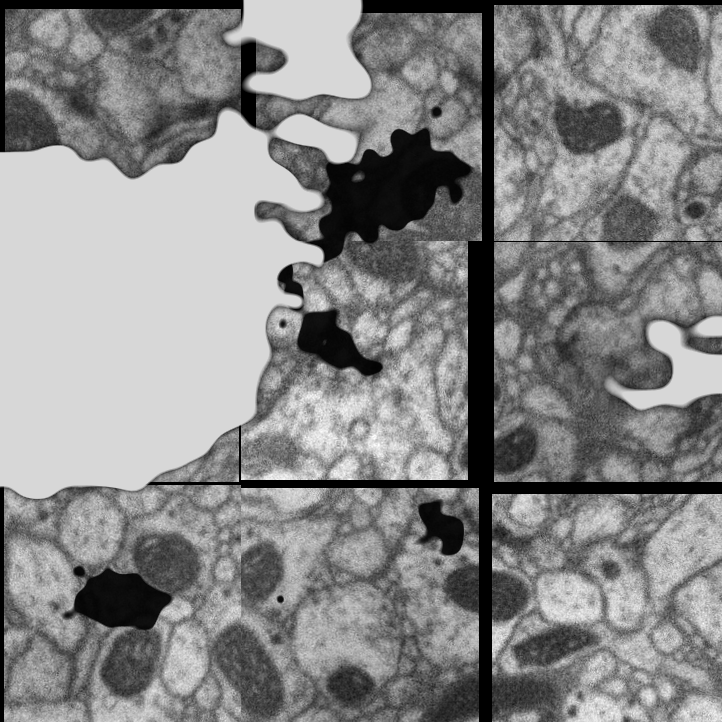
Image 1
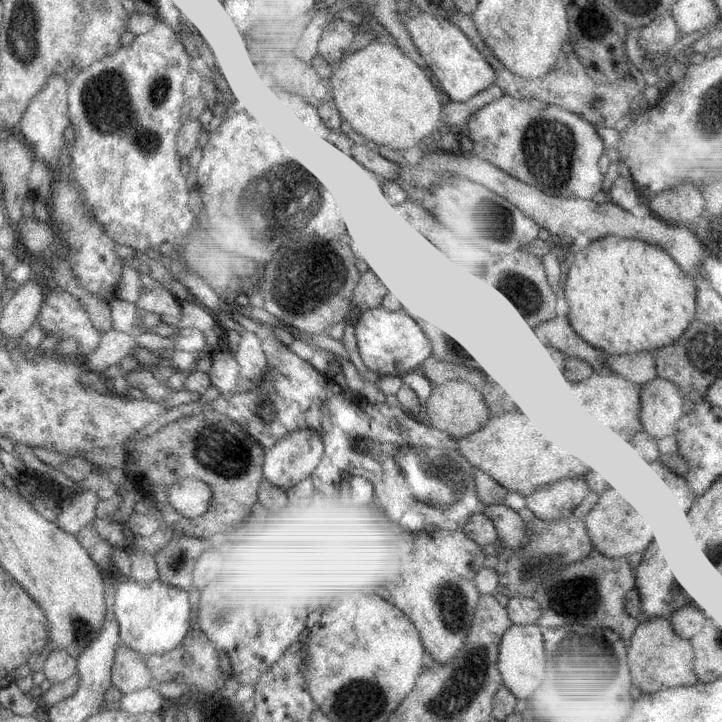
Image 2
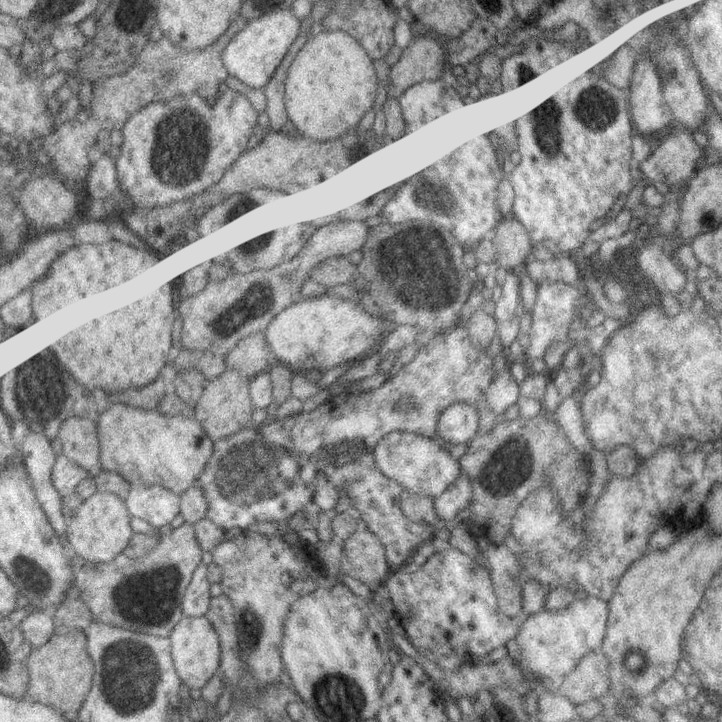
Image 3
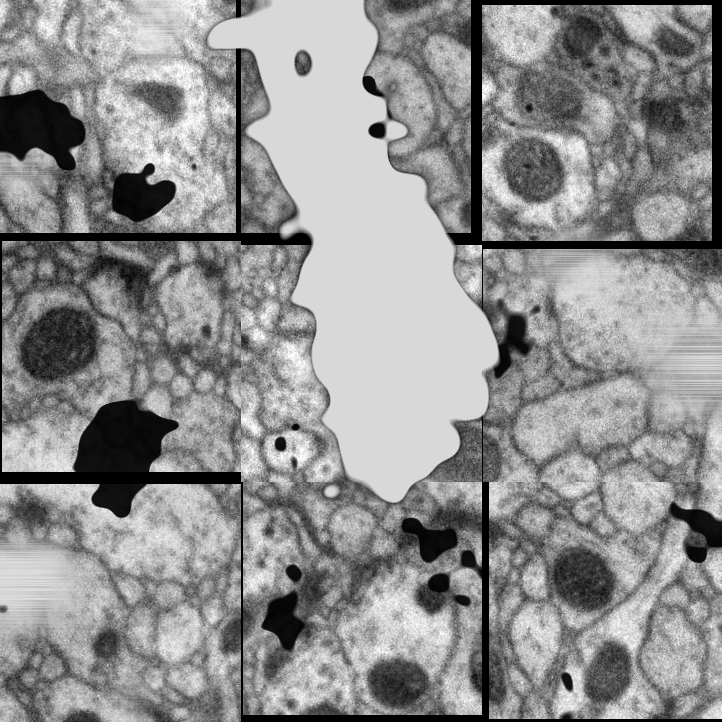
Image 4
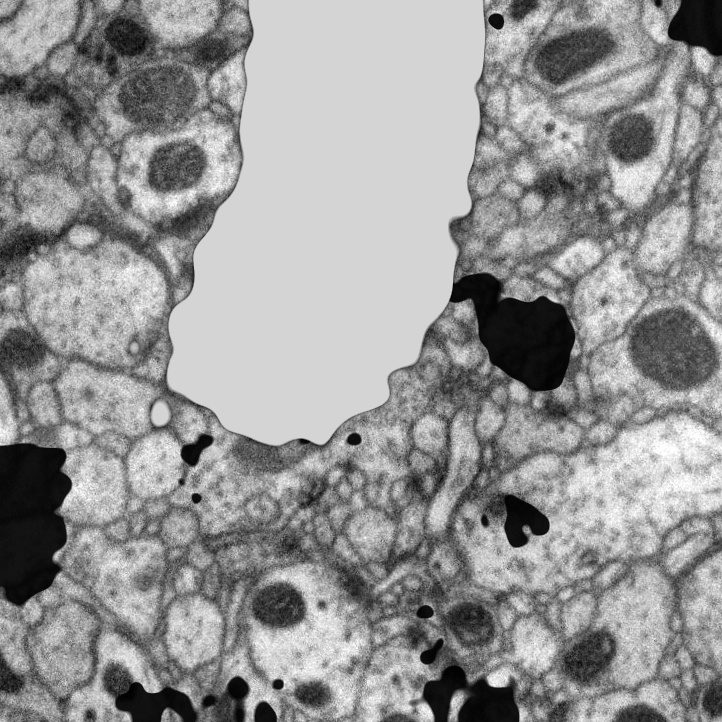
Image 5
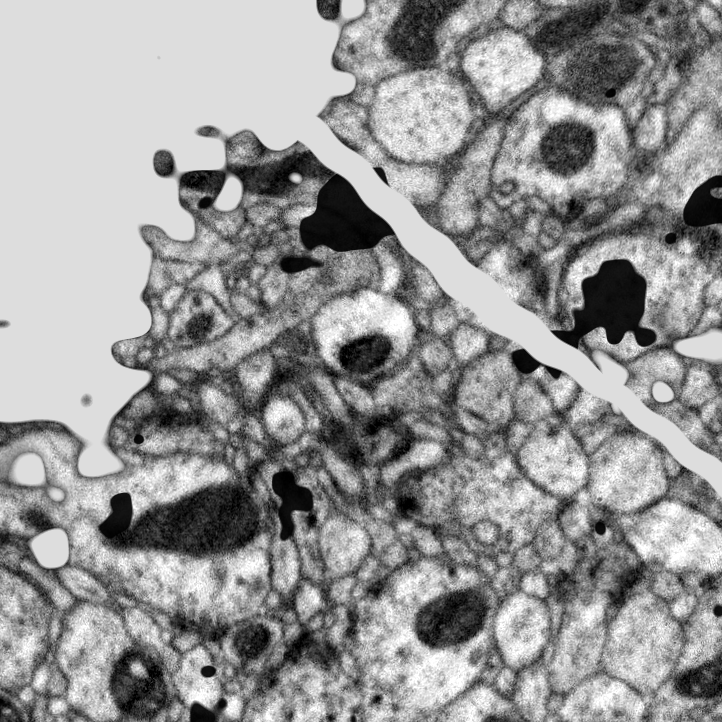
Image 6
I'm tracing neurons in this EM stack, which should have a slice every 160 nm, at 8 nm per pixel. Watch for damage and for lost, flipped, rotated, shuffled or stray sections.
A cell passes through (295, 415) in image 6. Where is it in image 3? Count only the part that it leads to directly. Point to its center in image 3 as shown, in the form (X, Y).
(417, 464)

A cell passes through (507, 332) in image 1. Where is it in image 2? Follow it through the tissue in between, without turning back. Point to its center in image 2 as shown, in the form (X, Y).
(223, 377)

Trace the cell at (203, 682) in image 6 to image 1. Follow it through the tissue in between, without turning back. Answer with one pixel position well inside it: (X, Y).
(566, 598)

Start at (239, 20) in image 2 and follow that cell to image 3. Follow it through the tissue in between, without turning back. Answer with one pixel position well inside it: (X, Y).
(439, 1)

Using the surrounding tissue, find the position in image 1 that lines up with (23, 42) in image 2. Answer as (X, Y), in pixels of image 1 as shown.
(683, 68)

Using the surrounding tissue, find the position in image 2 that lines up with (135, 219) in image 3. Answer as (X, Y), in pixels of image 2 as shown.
(597, 217)

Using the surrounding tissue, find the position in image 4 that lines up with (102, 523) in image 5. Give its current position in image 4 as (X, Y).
(626, 520)

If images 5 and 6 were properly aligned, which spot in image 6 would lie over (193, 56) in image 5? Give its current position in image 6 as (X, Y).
(554, 33)

